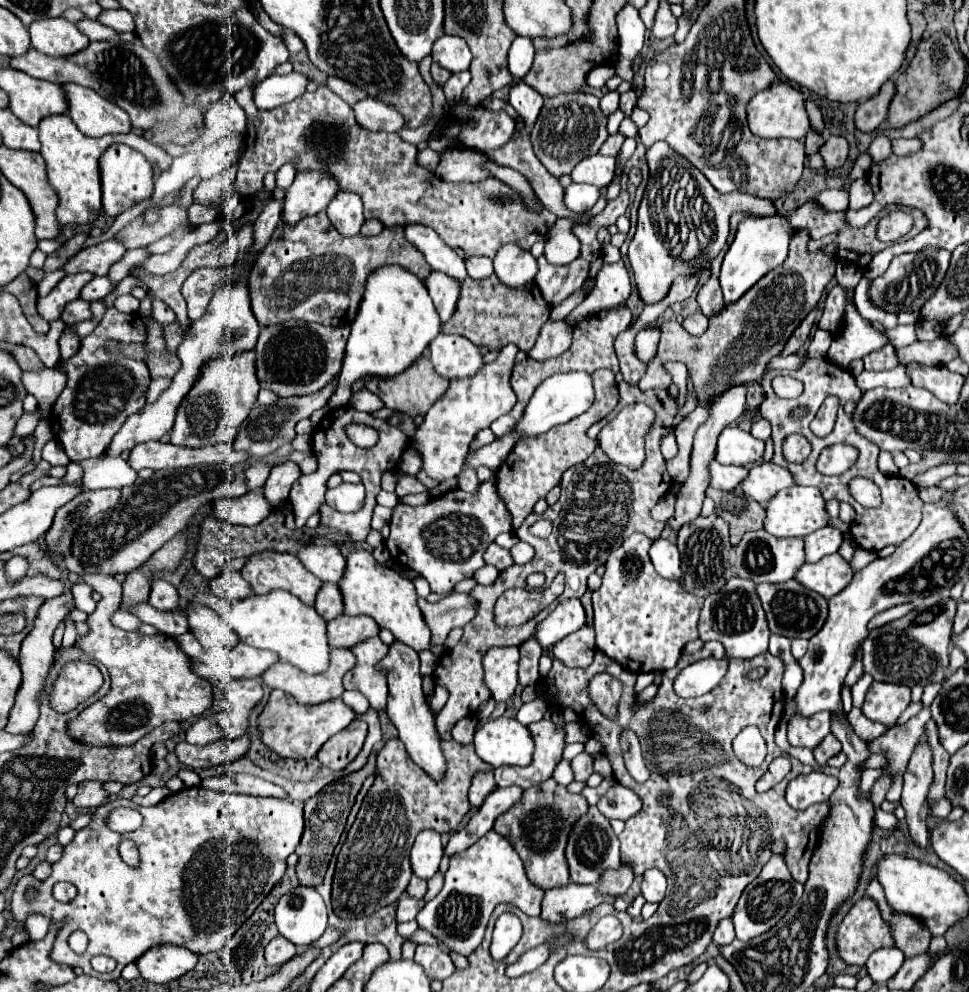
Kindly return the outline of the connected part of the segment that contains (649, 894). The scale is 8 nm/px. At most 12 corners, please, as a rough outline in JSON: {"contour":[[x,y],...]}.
{"contour":[[647,870],[641,894],[647,902],[665,898],[667,878],[661,870]]}

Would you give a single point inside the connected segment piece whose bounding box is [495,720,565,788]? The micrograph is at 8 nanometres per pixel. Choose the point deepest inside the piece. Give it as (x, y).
(548, 737)

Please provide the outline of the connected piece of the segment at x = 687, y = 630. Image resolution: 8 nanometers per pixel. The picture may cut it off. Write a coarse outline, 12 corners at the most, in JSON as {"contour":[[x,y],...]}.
{"contour":[[629,536],[593,592],[597,648],[669,670],[699,638],[699,600]]}

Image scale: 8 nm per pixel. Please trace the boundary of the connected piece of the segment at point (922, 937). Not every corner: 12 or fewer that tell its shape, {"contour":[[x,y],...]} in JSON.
{"contour":[[877,880],[867,894],[891,922],[895,945],[906,959],[928,951],[927,926],[887,906]]}

